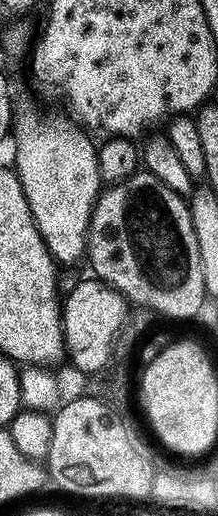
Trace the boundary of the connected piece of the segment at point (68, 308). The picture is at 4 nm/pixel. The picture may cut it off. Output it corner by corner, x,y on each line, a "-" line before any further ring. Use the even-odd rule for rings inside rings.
95,277
81,278
76,288
67,292
62,299
64,346
70,363
72,359
78,370
87,373
101,371
112,355
112,344
116,342
116,336
129,314
129,304
120,292

